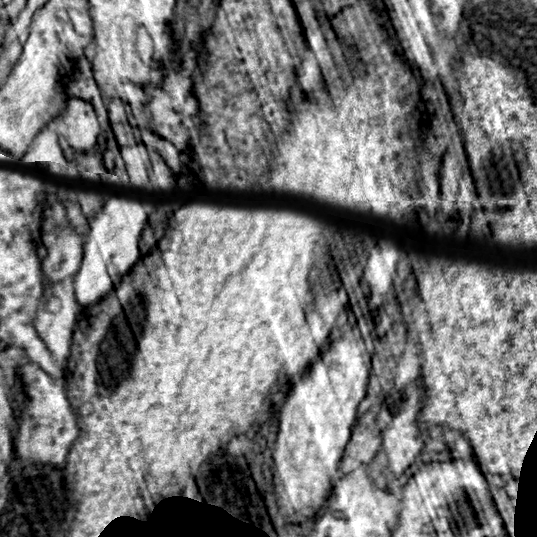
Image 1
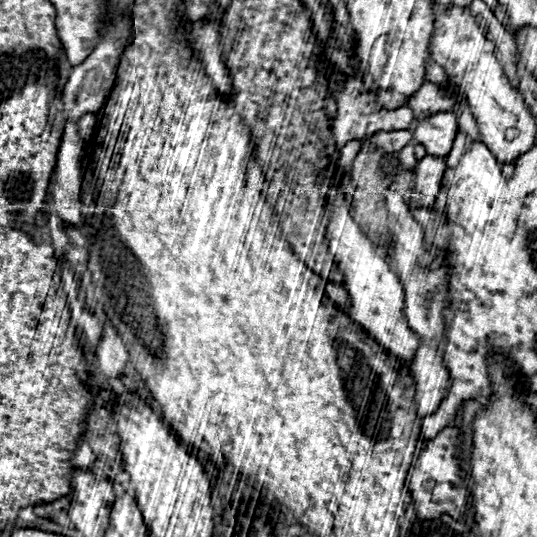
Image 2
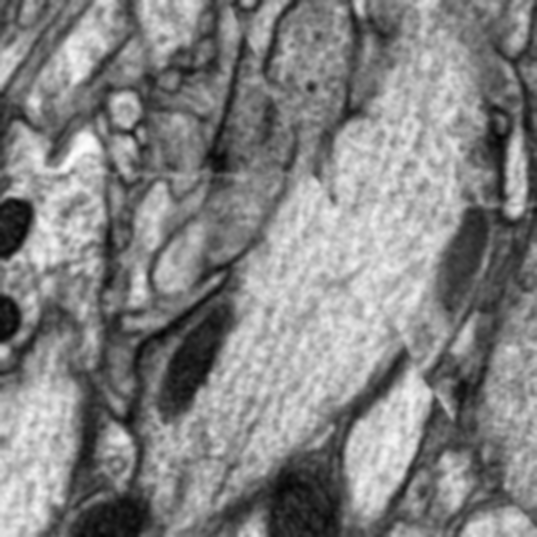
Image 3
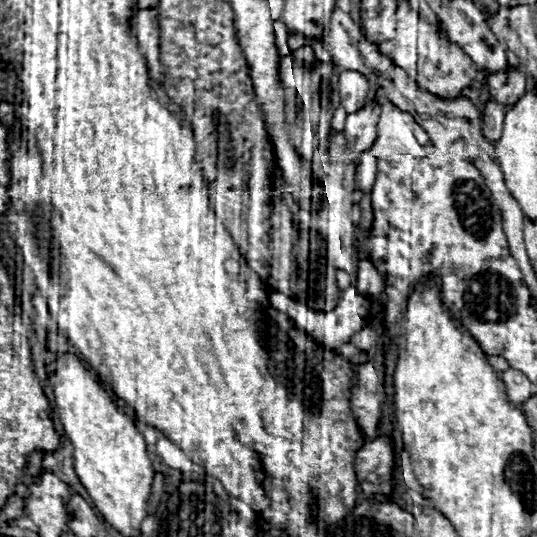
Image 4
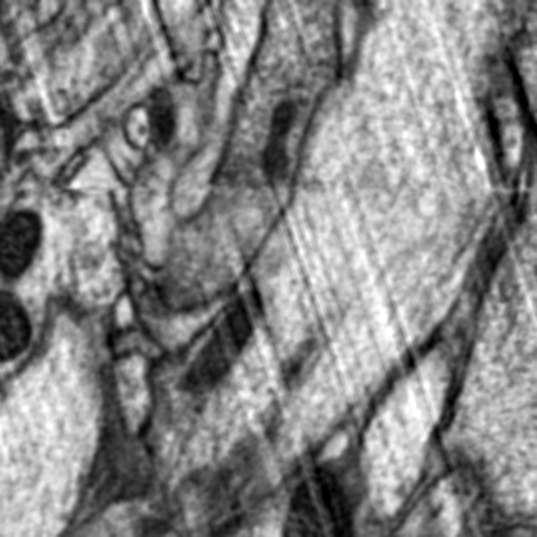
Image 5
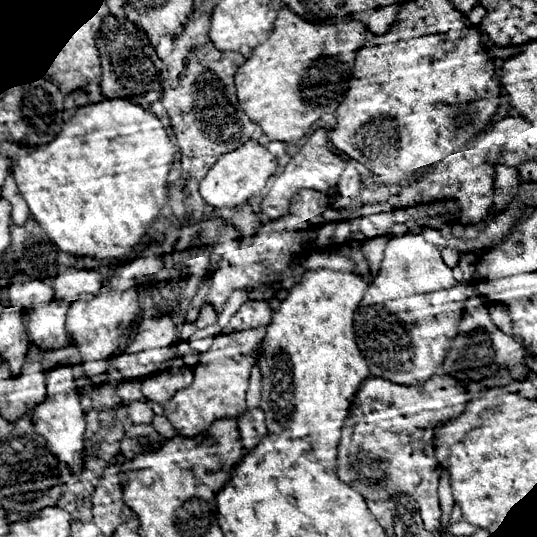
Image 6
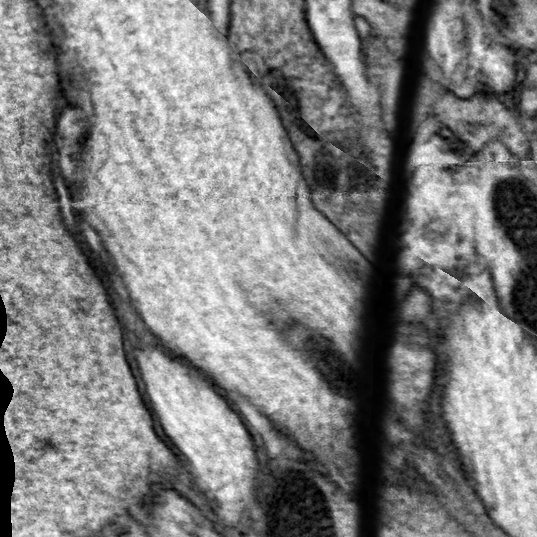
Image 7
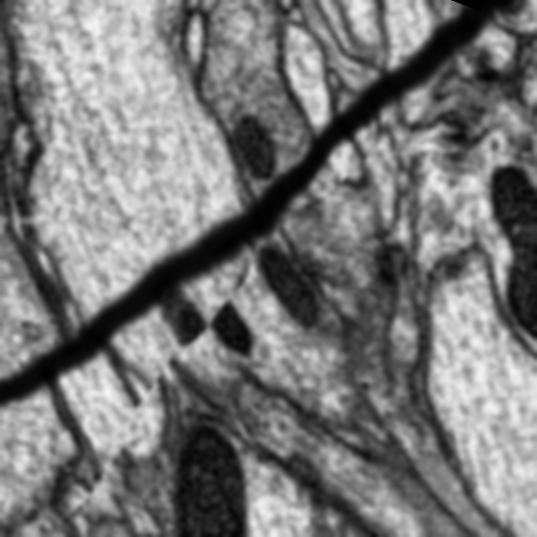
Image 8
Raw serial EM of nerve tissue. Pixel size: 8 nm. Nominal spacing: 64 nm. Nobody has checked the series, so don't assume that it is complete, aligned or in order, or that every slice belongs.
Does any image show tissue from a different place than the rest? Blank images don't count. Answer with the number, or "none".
6

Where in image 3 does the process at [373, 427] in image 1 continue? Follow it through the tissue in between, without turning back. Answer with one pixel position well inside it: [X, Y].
[418, 494]

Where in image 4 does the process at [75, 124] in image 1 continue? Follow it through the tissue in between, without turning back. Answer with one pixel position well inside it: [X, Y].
[353, 88]

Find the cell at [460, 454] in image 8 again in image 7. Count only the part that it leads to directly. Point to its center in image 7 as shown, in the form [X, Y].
[519, 427]

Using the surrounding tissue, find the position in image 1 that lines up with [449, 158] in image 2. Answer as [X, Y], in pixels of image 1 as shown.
[70, 149]

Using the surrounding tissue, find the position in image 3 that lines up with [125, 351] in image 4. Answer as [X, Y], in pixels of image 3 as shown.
[368, 332]

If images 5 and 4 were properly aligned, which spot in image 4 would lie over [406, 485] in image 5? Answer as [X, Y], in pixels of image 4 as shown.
[99, 489]

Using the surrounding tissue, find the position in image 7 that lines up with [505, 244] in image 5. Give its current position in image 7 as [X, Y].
[86, 258]

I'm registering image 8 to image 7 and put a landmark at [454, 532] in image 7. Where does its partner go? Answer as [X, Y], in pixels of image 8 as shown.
[435, 511]

